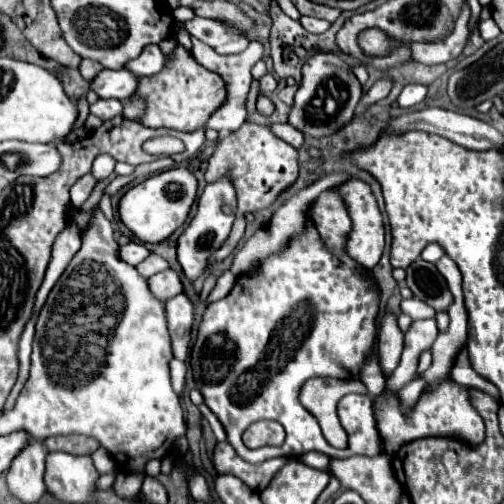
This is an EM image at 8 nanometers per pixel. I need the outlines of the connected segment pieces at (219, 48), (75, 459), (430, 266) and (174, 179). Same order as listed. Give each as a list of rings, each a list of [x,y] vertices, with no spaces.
[[[194,15],[190,21],[184,21],[184,27],[192,37],[210,45],[220,55],[242,53],[250,45],[250,39],[244,33],[230,29],[230,25],[226,25],[220,19],[208,19],[208,17]]]
[[[48,453],[46,455],[46,489],[66,503],[88,503],[96,491],[98,471],[88,455]]]
[[[418,259],[408,265],[406,285],[416,299],[430,305],[436,313],[448,311],[448,307],[454,303],[446,279],[440,275],[434,263],[428,263],[424,259]]]
[[[172,167],[168,171],[150,175],[142,183],[130,187],[118,203],[120,221],[136,235],[142,243],[160,243],[172,235],[188,217],[190,207],[196,199],[196,177],[186,167]]]

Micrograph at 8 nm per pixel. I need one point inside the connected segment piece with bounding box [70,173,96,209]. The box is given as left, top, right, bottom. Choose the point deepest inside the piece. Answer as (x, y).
(81, 191)

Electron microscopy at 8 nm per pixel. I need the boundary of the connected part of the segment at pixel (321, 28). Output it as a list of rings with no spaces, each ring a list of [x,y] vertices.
[[[302,17],[300,23],[310,33],[324,33],[330,27],[330,23],[326,19],[316,19],[316,17]]]

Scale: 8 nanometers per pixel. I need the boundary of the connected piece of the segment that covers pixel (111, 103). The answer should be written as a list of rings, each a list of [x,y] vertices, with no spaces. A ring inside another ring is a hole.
[[[98,99],[94,105],[90,105],[90,113],[103,121],[122,114],[123,109],[124,105],[118,99]]]

